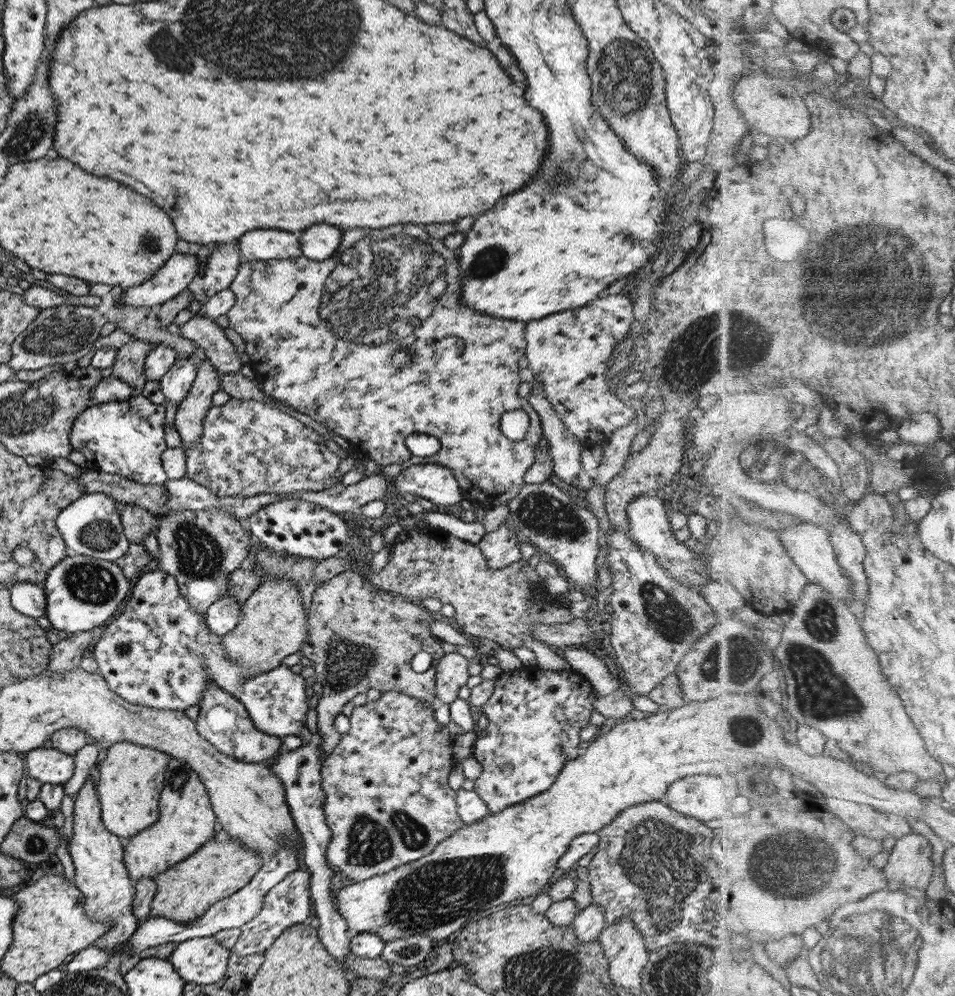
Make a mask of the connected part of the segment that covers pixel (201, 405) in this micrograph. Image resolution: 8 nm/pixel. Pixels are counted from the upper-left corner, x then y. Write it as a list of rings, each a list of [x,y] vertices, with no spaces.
[[[204,358],[196,367],[196,375],[187,394],[177,405],[173,424],[180,436],[180,447],[187,449],[199,440],[202,418],[212,407],[211,398],[219,389],[220,373]]]

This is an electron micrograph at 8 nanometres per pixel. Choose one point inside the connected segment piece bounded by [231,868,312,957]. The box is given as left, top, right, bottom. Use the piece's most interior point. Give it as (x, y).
(288, 903)

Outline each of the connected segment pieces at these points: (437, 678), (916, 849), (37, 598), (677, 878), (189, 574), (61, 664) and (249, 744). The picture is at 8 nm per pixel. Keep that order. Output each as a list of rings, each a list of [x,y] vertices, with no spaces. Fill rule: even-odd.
[[[457,652],[444,654],[437,661],[434,674],[436,703],[449,704],[457,698],[457,691],[465,686],[468,659]]]
[[[916,833],[902,836],[882,871],[898,890],[926,888],[933,878],[933,846]]]
[[[19,581],[8,587],[11,606],[25,616],[37,619],[45,614],[45,593],[40,585]]]
[[[648,801],[624,809],[611,820],[611,823],[608,823],[601,831],[597,832],[597,836],[599,836],[599,844],[596,848],[597,852],[595,852],[591,860],[589,860],[589,864],[586,867],[587,879],[585,881],[589,883],[593,904],[603,911],[604,923],[606,926],[616,923],[619,919],[631,921],[632,925],[640,932],[639,934],[641,934],[641,938],[643,938],[645,950],[648,952],[659,950],[659,948],[669,946],[669,944],[673,944],[673,942],[679,943],[683,942],[683,940],[689,940],[689,942],[691,942],[695,936],[697,936],[699,940],[705,940],[705,938],[709,938],[709,930],[716,930],[716,928],[713,928],[713,924],[699,924],[699,922],[703,922],[707,916],[713,916],[713,914],[705,914],[705,906],[703,906],[705,900],[699,896],[697,888],[701,886],[701,890],[705,890],[705,892],[707,892],[707,888],[711,888],[711,878],[707,876],[705,864],[707,864],[707,860],[709,860],[709,851],[729,836],[729,833],[725,829],[718,825],[701,823],[693,818],[679,814],[667,807],[667,804],[663,802]],[[687,902],[691,904],[691,910],[685,908]]]
[[[211,507],[202,511],[169,511],[166,515],[159,516],[155,529],[158,552],[153,566],[170,574],[176,581],[183,600],[187,600],[187,605],[196,613],[205,614],[209,605],[226,596],[227,581],[231,572],[246,565],[248,561],[251,536],[246,524],[223,509]]]
[[[101,629],[70,634],[65,639],[52,644],[51,654],[44,671],[62,672],[62,670],[78,668],[81,657],[88,654],[87,646],[98,637]]]
[[[214,684],[204,690],[199,702],[196,731],[220,753],[231,755],[244,763],[265,763],[281,748],[281,739],[264,732],[259,732],[247,714],[247,710],[236,699],[227,695]]]

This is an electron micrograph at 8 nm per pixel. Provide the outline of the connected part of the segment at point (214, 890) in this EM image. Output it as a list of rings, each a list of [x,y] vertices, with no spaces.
[[[219,836],[219,840],[215,838],[215,840],[205,842],[203,846],[199,847],[199,850],[196,850],[187,858],[161,872],[153,879],[153,882],[156,884],[156,891],[148,910],[148,916],[165,917],[180,923],[194,921],[205,913],[207,908],[214,902],[222,901],[225,897],[243,888],[262,866],[263,859],[259,857],[260,854],[256,853],[253,849],[248,849],[241,844],[237,844],[237,842],[231,842],[231,840],[227,840],[222,836]]]

